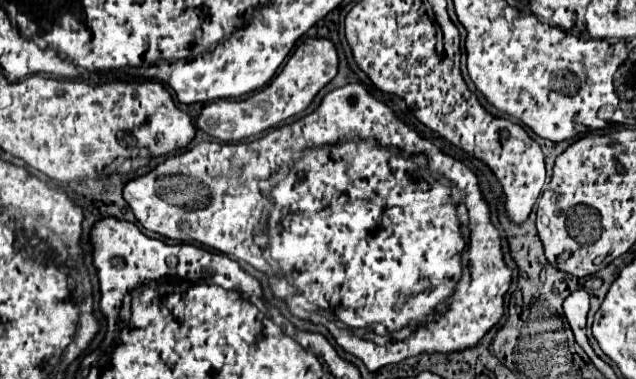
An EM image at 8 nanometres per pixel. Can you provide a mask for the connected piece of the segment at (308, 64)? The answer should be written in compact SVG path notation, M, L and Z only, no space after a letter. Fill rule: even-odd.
M305 38L295 48L283 70L263 90L243 100L217 100L207 104L195 120L195 128L203 130L209 136L215 136L221 142L239 142L257 136L263 130L273 128L295 114L301 114L311 104L315 94L335 78L337 66L339 56L329 38Z

